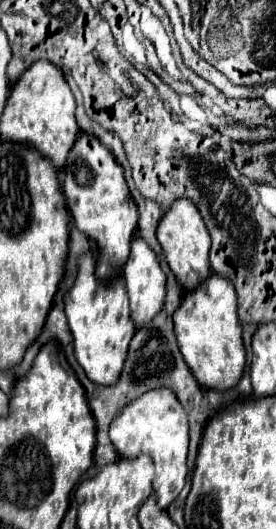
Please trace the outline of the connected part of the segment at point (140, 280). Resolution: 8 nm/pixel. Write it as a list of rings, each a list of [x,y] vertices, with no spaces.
[[[135,239],[131,243],[131,255],[123,267],[123,279],[129,295],[129,309],[133,323],[143,329],[153,321],[153,317],[163,309],[165,305],[165,273],[157,261],[157,255],[149,249],[149,245],[143,239]]]

